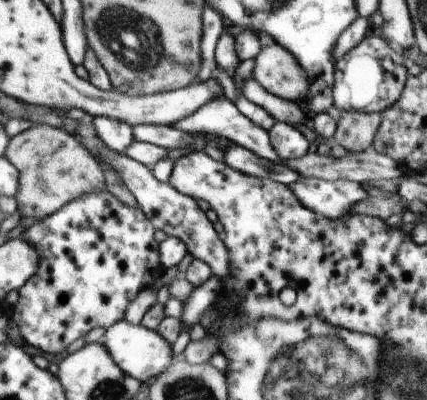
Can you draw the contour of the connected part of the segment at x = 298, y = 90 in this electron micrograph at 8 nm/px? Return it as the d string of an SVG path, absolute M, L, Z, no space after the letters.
M278 44L262 47L254 58L254 77L268 93L302 103L308 97L310 81L306 71L296 63L294 55Z

